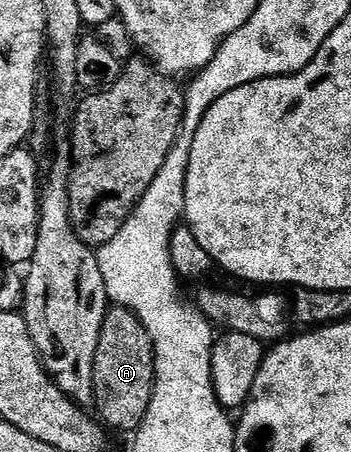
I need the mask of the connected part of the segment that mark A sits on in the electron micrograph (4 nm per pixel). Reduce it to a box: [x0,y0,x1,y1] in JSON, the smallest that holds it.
[93,307,153,432]

